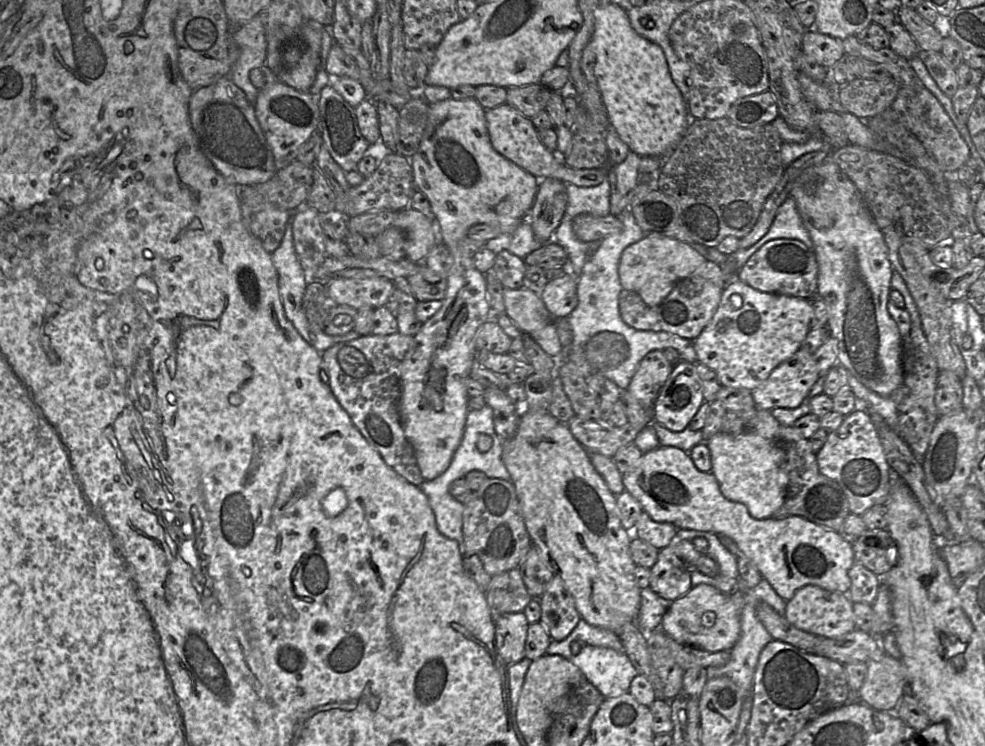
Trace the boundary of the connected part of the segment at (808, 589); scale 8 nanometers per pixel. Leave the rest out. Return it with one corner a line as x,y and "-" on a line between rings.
809,584
797,589
793,597
786,602
784,616
800,630
817,636
834,638
857,628
853,603
848,594

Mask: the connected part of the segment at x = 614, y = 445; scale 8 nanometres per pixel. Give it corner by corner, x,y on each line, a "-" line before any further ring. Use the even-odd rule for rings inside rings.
574,415
566,425
588,452
596,452
611,458
622,446
633,442
640,432
629,422
616,427
604,417
589,419

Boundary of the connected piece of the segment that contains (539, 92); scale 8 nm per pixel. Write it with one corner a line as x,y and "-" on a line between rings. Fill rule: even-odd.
539,84
507,88
506,103
516,108
525,117
532,118
545,110
553,91

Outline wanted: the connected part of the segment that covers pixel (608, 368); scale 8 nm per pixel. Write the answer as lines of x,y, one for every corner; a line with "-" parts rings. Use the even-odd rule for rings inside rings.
631,209
618,216
623,228
620,233
606,236
599,249
586,261
577,281
578,304
569,315
573,342
568,352
568,361
576,365
587,378
602,375
617,384
622,390
629,386
641,360
653,350
674,348
682,361
694,364
698,361
693,341
669,332
636,330
621,318
619,296
623,290
618,266
625,248
645,237

